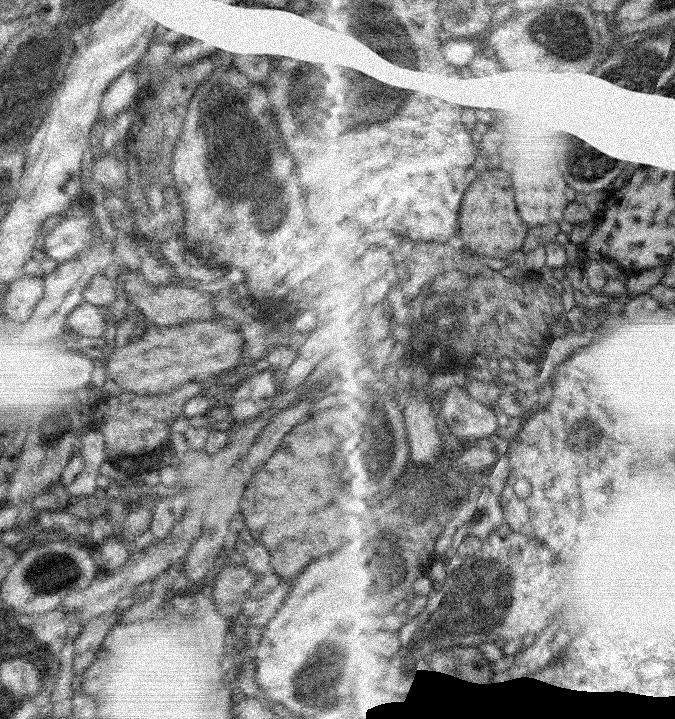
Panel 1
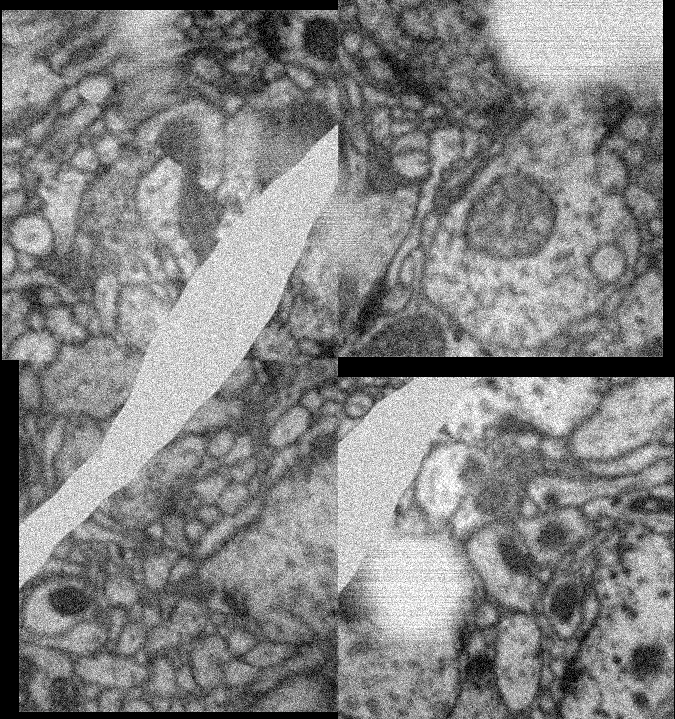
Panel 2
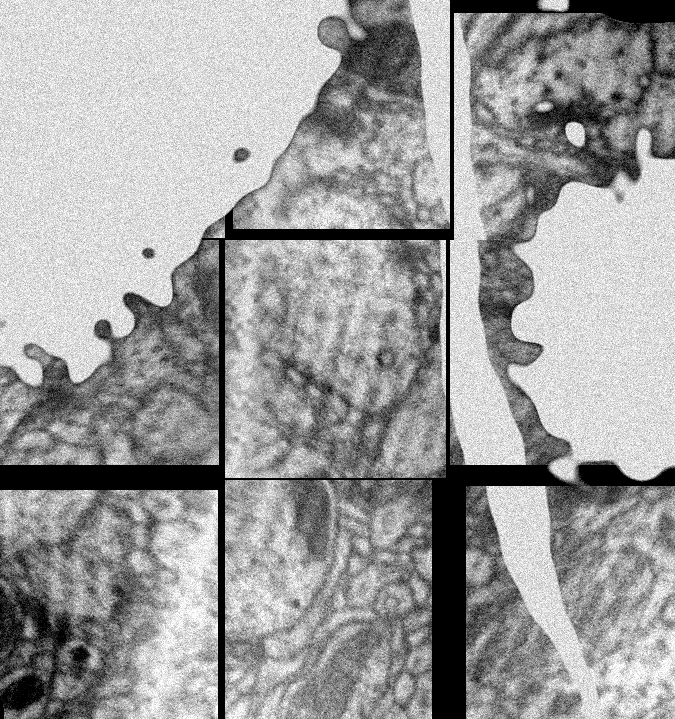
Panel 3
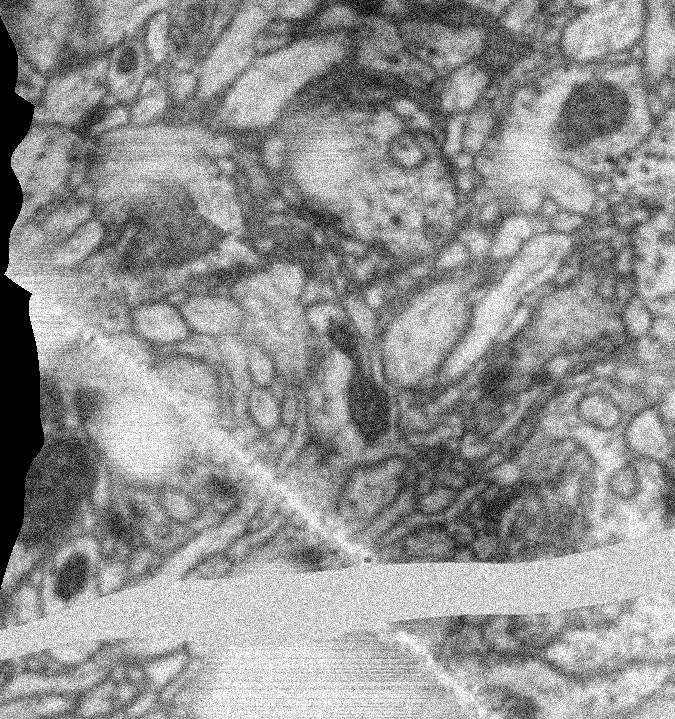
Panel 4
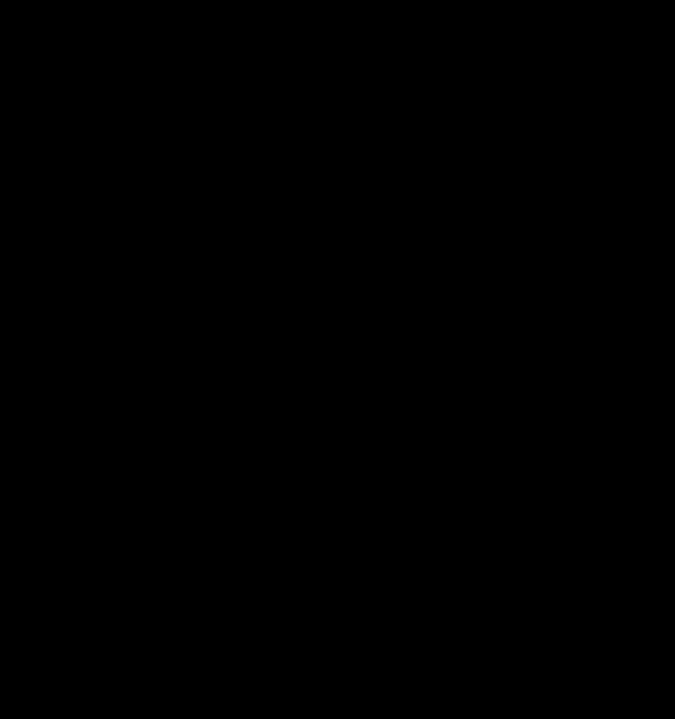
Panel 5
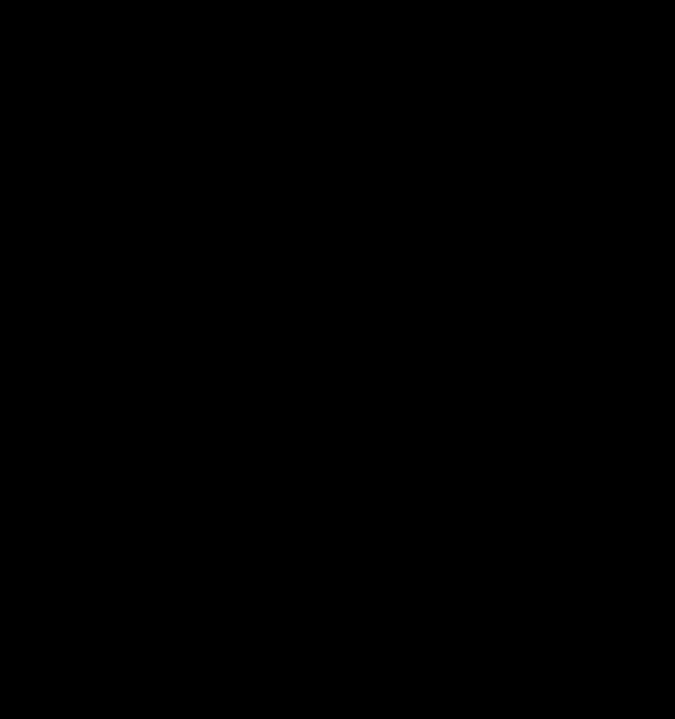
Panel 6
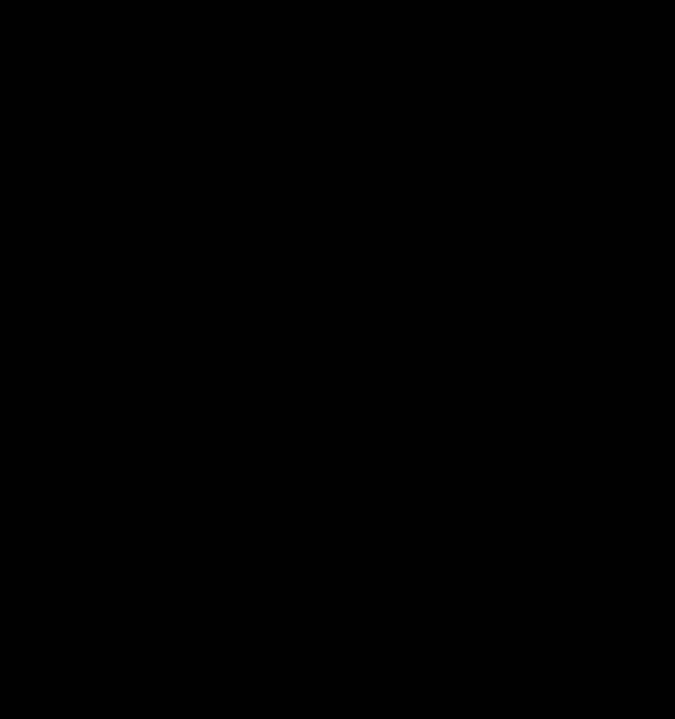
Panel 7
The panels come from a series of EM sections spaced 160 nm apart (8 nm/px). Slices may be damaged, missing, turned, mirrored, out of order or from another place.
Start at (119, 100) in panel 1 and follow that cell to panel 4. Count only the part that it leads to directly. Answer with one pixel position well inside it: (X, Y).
(157, 36)

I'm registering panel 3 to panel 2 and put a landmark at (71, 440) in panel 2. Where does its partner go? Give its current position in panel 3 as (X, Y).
(48, 554)

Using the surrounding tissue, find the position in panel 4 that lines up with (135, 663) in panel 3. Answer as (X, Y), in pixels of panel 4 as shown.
(211, 546)

